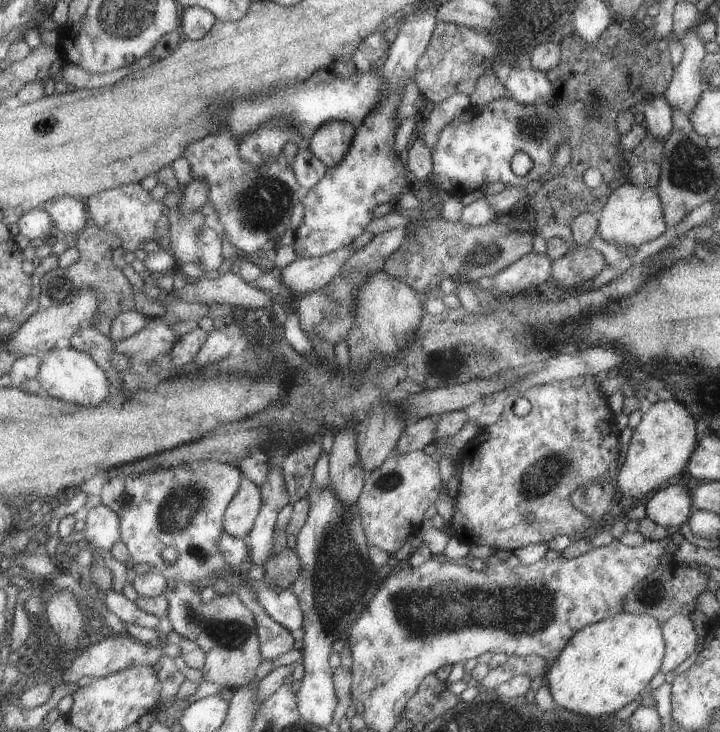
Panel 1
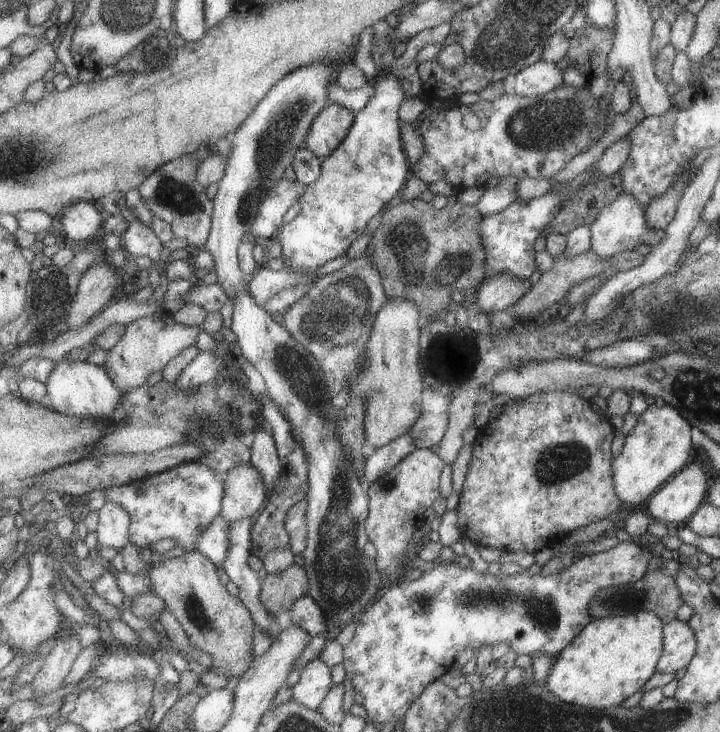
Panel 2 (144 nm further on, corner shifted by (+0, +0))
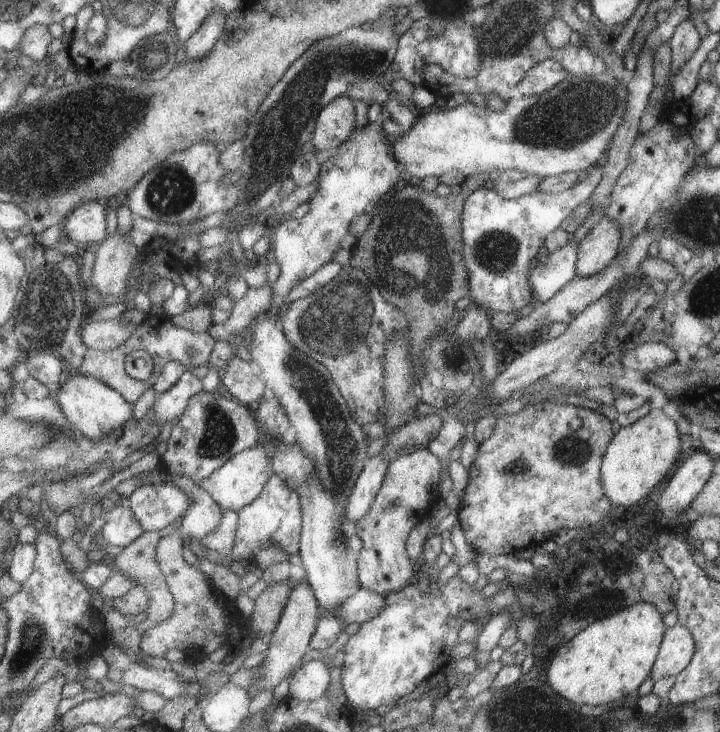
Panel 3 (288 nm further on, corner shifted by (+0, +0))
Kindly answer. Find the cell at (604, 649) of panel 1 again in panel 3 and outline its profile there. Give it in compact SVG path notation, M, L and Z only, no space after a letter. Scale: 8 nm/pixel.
M637 602L623 608L623 612L597 620L571 642L561 644L551 656L547 682L559 696L575 702L577 706L621 702L623 696L635 690L647 674L651 674L651 664L655 664L661 648L659 642L663 642L663 630L661 612L653 604Z

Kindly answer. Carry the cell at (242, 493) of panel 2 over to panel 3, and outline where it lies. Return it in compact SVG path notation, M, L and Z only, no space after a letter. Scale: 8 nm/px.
M261 444L229 460L223 468L219 468L219 472L215 472L209 480L201 482L199 486L213 496L213 500L223 508L223 512L243 512L249 504L255 504L255 500L261 498L263 490L267 488L273 476L275 476L273 462L269 460L267 450Z

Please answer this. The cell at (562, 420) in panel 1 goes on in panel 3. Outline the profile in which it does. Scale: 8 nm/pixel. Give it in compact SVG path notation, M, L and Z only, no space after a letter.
M543 402L515 416L497 420L491 438L479 444L477 458L469 470L471 480L459 510L459 524L475 550L483 554L515 556L519 550L541 548L541 544L553 540L553 534L561 528L587 528L601 522L613 508L603 488L603 462L613 440L615 432L605 414L571 404Z

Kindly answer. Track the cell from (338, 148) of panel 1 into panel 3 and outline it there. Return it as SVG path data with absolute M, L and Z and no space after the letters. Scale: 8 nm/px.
M341 96L339 100L333 100L327 108L323 108L311 138L315 150L337 152L357 130L355 112L355 100L349 96Z

